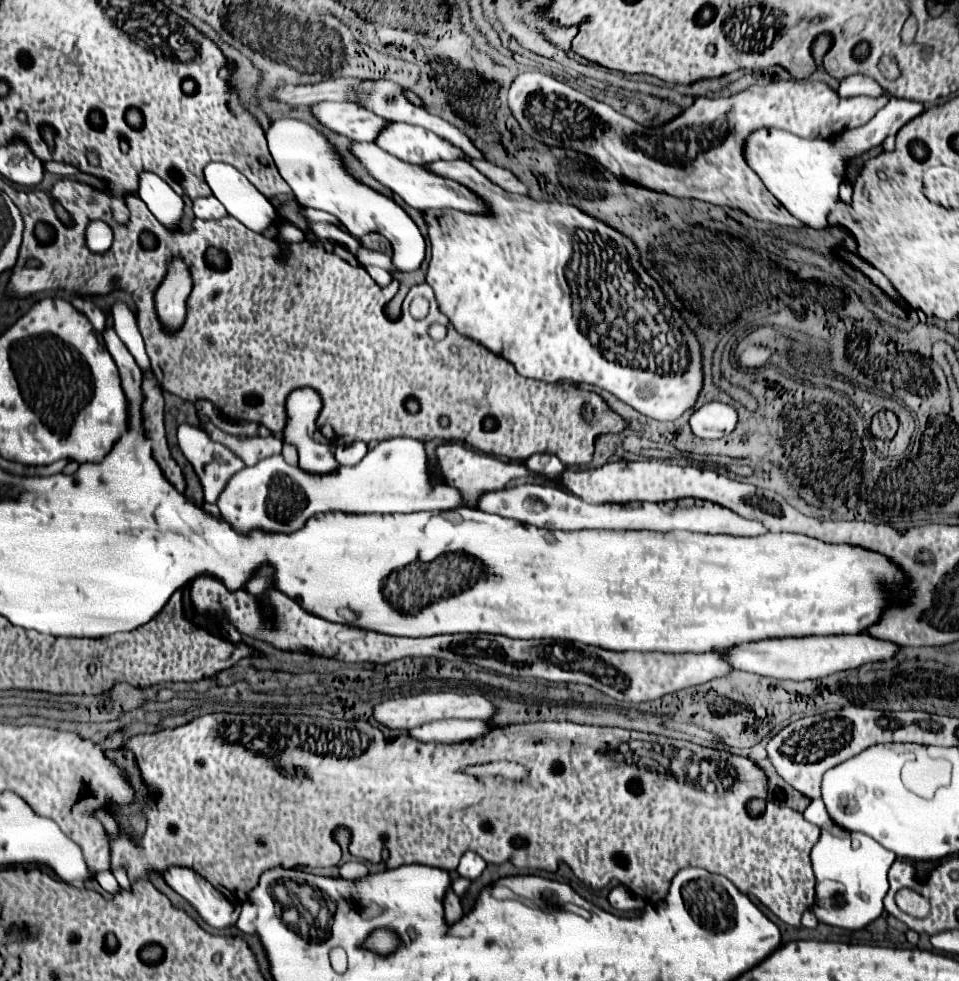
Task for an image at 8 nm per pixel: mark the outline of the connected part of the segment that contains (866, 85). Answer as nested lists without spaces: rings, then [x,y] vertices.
[[[853,74],[841,80],[839,86],[841,96],[855,96],[855,94],[869,94],[869,96],[881,96],[883,88],[869,76],[863,74]]]

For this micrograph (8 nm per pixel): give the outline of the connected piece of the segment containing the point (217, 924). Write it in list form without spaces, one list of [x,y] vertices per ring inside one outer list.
[[[171,866],[163,872],[163,878],[171,888],[181,888],[181,896],[199,912],[199,916],[211,928],[227,928],[237,922],[241,904],[227,900],[195,870],[189,870],[187,866]]]

